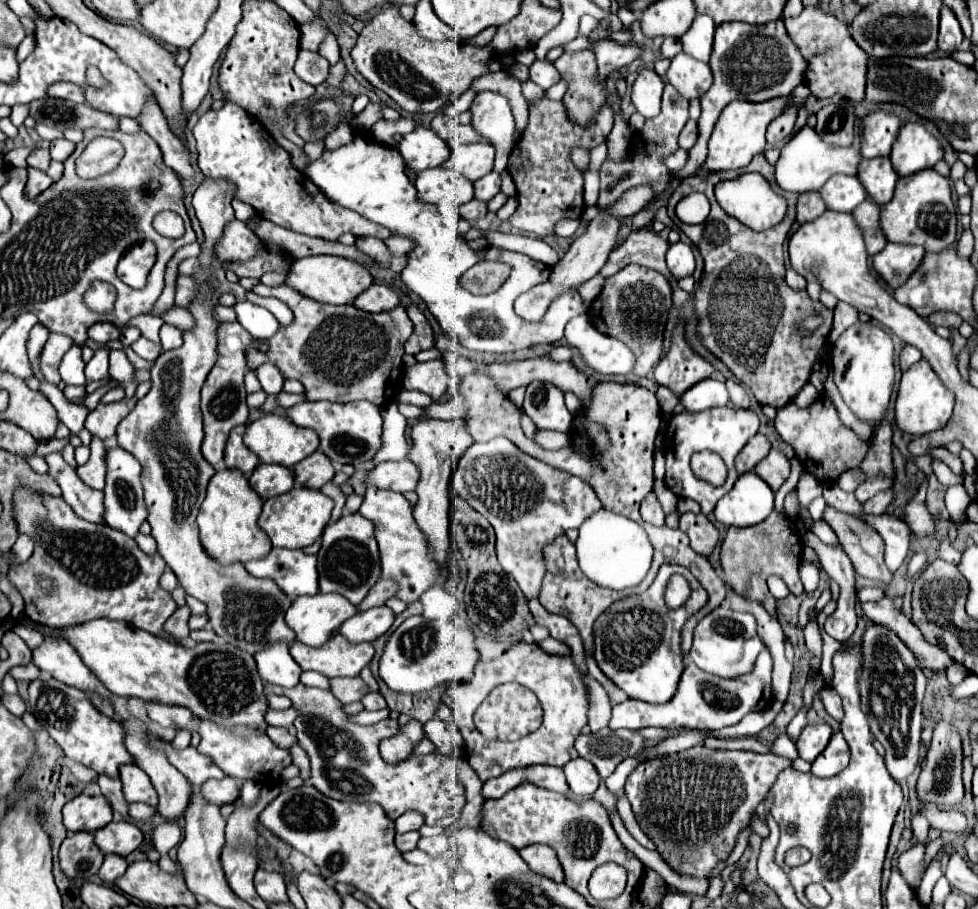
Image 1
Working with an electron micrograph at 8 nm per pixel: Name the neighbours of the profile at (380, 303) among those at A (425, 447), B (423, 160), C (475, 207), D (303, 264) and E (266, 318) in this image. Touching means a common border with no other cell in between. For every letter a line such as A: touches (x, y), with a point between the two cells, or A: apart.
A: apart
B: apart
C: apart
D: touches (361, 293)
E: apart

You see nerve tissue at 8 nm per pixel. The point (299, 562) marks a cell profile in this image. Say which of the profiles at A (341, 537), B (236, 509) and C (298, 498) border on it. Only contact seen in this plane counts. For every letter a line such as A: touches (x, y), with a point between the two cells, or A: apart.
A: touches (317, 573)
B: touches (259, 558)
C: touches (287, 548)

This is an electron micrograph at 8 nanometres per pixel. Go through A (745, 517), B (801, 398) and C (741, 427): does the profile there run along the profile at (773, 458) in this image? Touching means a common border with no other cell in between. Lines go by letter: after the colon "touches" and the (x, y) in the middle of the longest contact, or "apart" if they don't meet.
A: touches (764, 481)
B: apart
C: apart

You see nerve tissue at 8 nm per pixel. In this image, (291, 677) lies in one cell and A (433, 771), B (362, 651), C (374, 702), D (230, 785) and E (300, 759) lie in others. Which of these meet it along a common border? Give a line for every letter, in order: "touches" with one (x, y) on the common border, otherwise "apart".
A: touches (282, 686)
B: touches (293, 658)
C: apart
D: apart
E: apart

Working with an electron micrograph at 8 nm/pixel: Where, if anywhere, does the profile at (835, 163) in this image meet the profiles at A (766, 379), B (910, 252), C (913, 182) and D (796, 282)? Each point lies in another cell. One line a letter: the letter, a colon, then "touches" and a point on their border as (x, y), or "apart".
A: touches (793, 191)
B: apart
C: apart
D: apart

